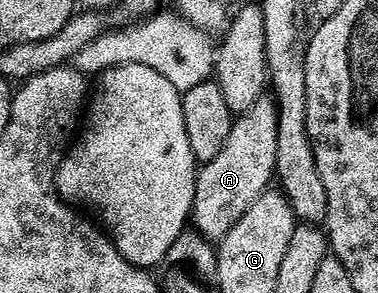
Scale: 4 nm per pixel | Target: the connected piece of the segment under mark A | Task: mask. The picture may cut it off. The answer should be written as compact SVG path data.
M262 96L233 120L233 127L223 140L215 160L204 163L197 171L193 193L192 217L204 238L219 240L236 218L270 185L277 165L277 104L272 97Z

